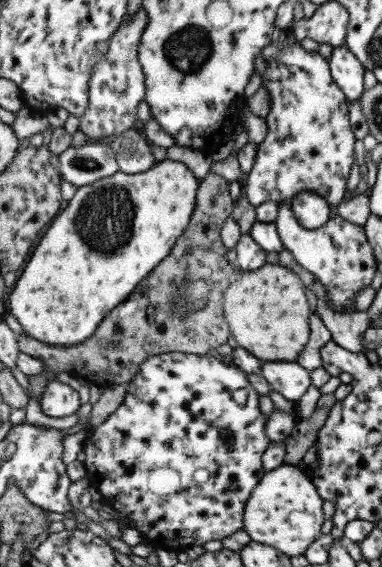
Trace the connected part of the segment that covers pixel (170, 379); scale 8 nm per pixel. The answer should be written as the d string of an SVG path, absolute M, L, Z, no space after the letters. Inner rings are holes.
M177 352L151 356L143 364L133 382L129 384L130 388L123 404L108 417L102 426L90 430L85 439L83 450L86 460L83 463L91 485L103 493L104 499L112 504L128 525L140 532L144 540L156 550L187 551L191 546L204 546L210 540L221 541L244 529L245 506L255 492L256 486L262 482L262 478L267 473L263 466L263 456L272 444L272 440L267 434L268 417L260 410L260 400L258 400L260 394L250 383L246 371L241 370L235 363L232 364L233 366L227 365L229 364L224 364L221 358L210 354ZM238 390L247 390L244 400L234 400L234 394Z

